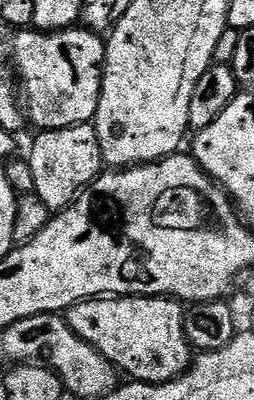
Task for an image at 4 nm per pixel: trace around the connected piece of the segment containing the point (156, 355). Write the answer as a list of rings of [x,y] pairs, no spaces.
[[[114,296],[81,300],[68,309],[67,319],[83,342],[99,350],[126,377],[142,384],[165,384],[182,376],[195,359],[187,342],[185,314],[186,309],[168,296]]]

